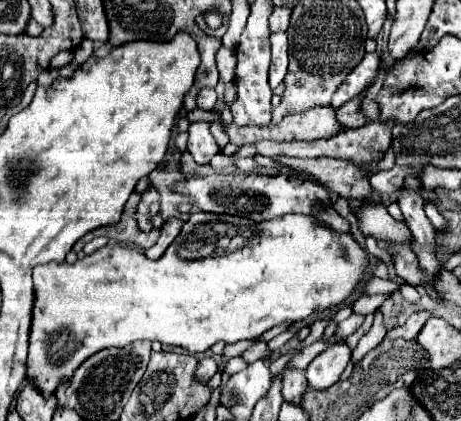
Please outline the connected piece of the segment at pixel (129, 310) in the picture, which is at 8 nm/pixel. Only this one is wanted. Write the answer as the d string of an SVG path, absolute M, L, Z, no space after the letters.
M286 215L278 221L270 221L270 223L260 223L260 225L274 225L274 237L270 239L262 239L260 235L254 235L246 241L244 247L232 251L232 253L224 253L224 255L210 255L210 257L200 257L200 259L184 259L178 253L178 239L166 249L166 253L156 259L150 261L146 259L146 255L142 251L138 251L136 247L124 247L124 245L106 245L98 251L94 251L92 255L86 255L84 259L78 259L76 263L46 263L46 265L38 265L32 271L32 279L34 279L34 315L32 315L32 323L30 323L30 351L28 351L28 359L26 359L26 377L30 383L34 383L34 387L38 387L38 391L42 391L42 395L46 395L46 399L50 399L50 395L56 393L56 389L70 379L70 375L94 353L108 349L108 347L126 347L138 339L148 339L148 341L160 341L162 345L174 345L174 347L182 347L190 353L202 353L206 349L210 349L214 343L224 341L224 343L238 343L244 339L256 339L262 333L266 333L268 329L272 329L274 325L280 325L284 321L302 321L306 317L310 317L314 311L326 311L338 303L342 303L346 297L350 297L362 277L362 273L366 271L366 253L358 247L358 243L352 239L352 235L346 233L336 233L330 227L322 225L316 217L310 215Z

